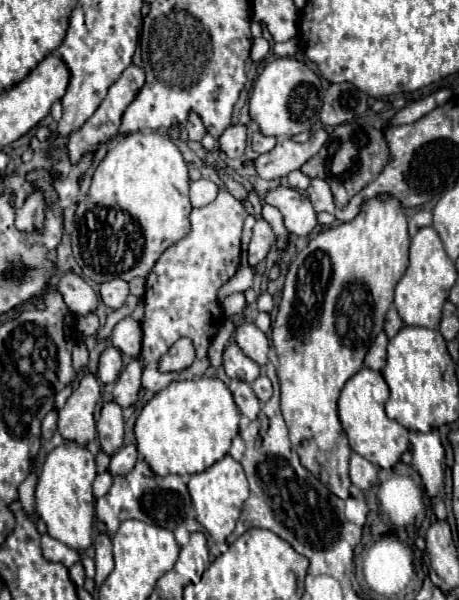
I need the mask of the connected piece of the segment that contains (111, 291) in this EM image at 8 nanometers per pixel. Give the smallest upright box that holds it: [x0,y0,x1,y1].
[99,278,129,310]

